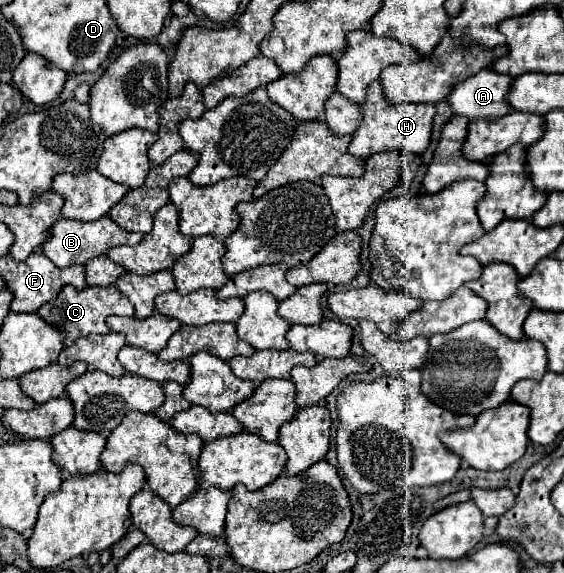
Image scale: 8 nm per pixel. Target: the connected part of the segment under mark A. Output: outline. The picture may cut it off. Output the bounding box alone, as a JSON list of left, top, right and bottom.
[448,67,514,119]

